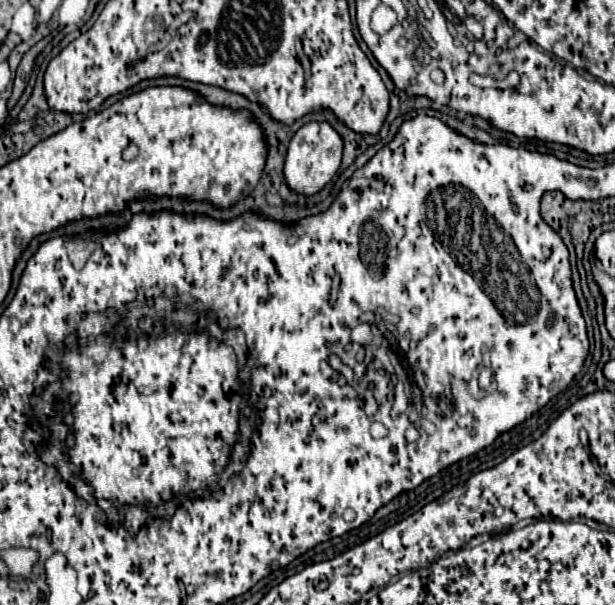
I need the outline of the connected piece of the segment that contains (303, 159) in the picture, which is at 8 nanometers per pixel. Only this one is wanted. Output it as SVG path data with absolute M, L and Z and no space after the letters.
M310 121L310 123L302 125L294 133L294 137L288 145L288 155L286 155L286 165L284 165L284 177L286 177L288 185L294 191L304 193L304 195L316 193L338 171L340 161L342 161L342 151L344 151L344 141L328 121Z

